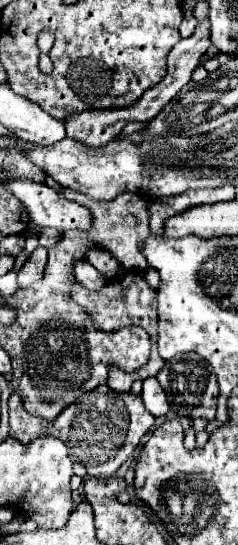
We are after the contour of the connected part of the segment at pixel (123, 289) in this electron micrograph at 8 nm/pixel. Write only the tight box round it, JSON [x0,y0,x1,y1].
[70,270,164,392]

